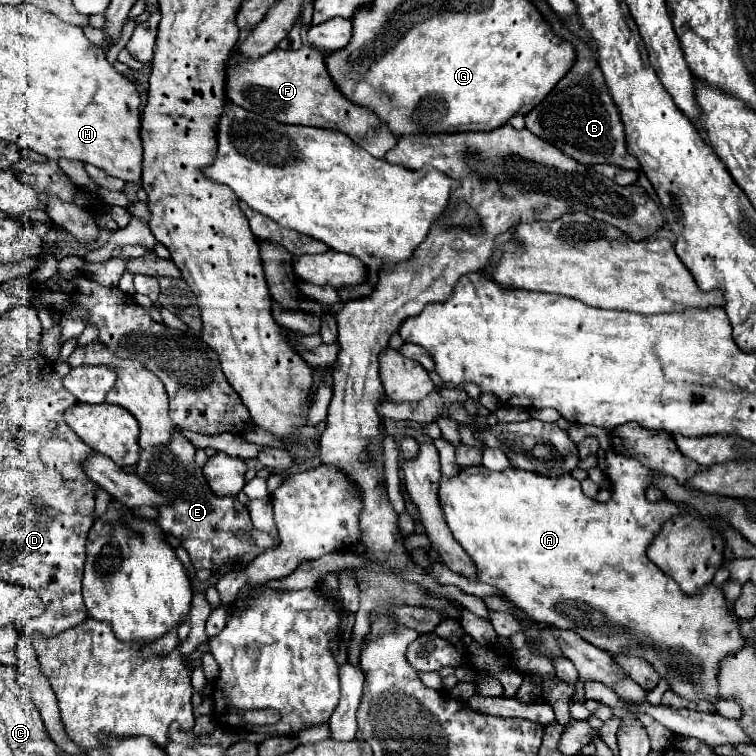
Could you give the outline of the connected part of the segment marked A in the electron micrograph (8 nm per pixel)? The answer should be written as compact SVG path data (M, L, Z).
M610 450L606 454L606 472L608 472L608 478L612 480L612 498L610 502L596 502L596 500L590 500L584 496L582 488L580 488L580 482L566 474L564 478L544 478L540 474L532 474L532 472L524 472L524 470L514 470L514 468L506 468L502 472L492 472L484 466L466 466L466 468L460 468L460 472L452 478L448 476L442 476L440 478L440 490L438 490L438 500L440 500L440 506L442 506L442 512L444 512L444 520L452 532L452 536L460 542L460 546L468 552L468 556L472 558L472 562L478 566L480 570L480 580L486 582L486 584L492 584L496 586L504 596L508 596L524 614L528 614L528 618L534 618L536 622L546 622L546 624L552 624L560 630L574 630L580 638L584 638L586 642L598 646L600 650L606 650L610 654L620 654L620 652L626 652L626 654L634 654L634 656L640 656L644 658L646 662L650 662L656 672L660 674L660 678L666 678L670 688L680 694L682 698L686 700L708 700L708 702L716 702L718 700L718 690L716 690L716 674L718 674L718 664L720 660L730 654L732 650L740 650L740 646L744 644L744 640L740 638L740 630L738 630L738 620L734 616L734 612L728 610L726 606L726 600L724 600L724 594L720 588L716 586L706 586L704 588L704 594L700 594L700 598L684 598L684 594L680 594L680 588L676 586L676 582L672 578L668 578L664 572L658 570L656 564L652 564L646 556L646 548L648 544L652 542L652 538L660 532L662 524L674 516L680 514L680 508L678 504L672 504L668 500L662 500L662 502L648 502L644 492L646 488L652 484L652 470L648 470L644 464L640 464L638 460L632 460L632 458L626 458L614 450Z

